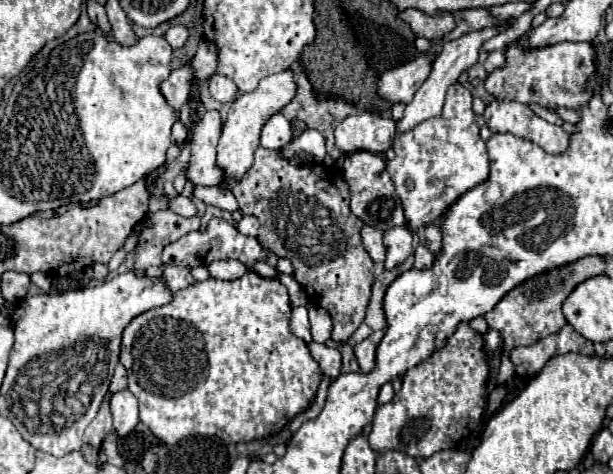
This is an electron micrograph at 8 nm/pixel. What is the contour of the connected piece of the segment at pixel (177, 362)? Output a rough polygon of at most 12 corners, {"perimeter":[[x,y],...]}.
{"perimeter":[[278,277],[140,313],[120,363],[164,443],[276,435],[322,379]]}

